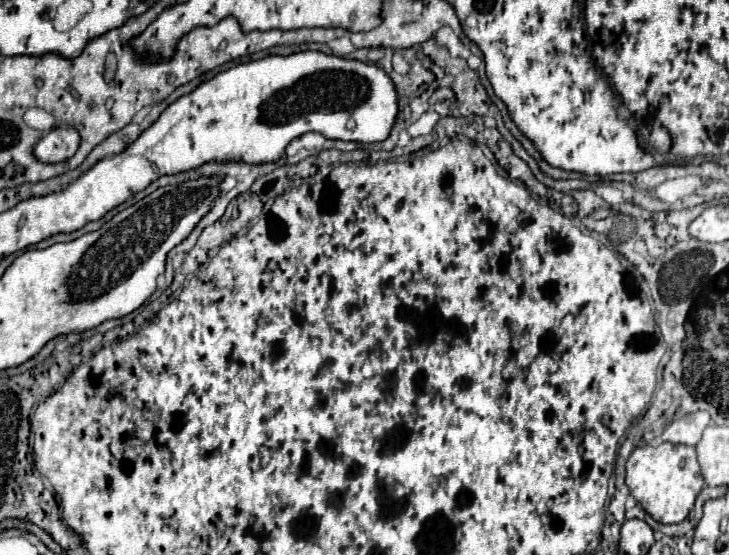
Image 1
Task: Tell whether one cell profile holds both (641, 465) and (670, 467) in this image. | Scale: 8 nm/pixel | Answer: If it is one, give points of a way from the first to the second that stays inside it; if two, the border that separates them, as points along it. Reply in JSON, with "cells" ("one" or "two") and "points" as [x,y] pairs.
{"cells":"one","points":[[655,466]]}

